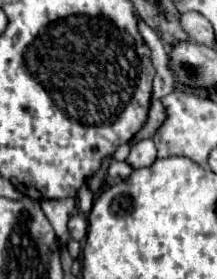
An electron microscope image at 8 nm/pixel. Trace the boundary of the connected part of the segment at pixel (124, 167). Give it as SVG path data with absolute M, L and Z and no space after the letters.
M116 161L112 163L112 167L108 169L108 177L120 177L120 179L128 179L128 175L134 171L132 165L128 165L126 161Z

